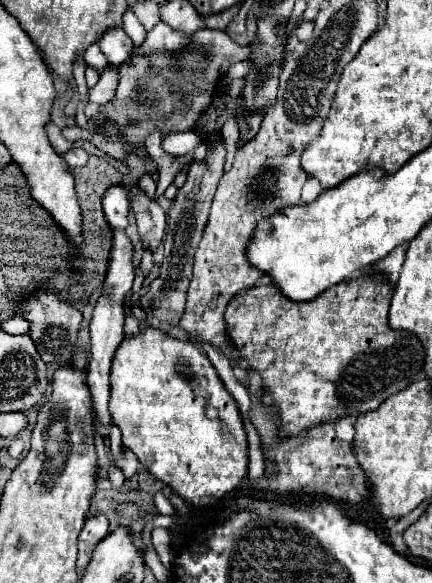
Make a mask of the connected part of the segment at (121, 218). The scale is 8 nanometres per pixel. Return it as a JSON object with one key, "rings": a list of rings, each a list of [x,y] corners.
{"rings":[[[120,186],[110,188],[104,194],[102,204],[104,204],[104,214],[106,214],[108,224],[112,228],[126,230],[126,226],[128,226],[128,192]]]}

